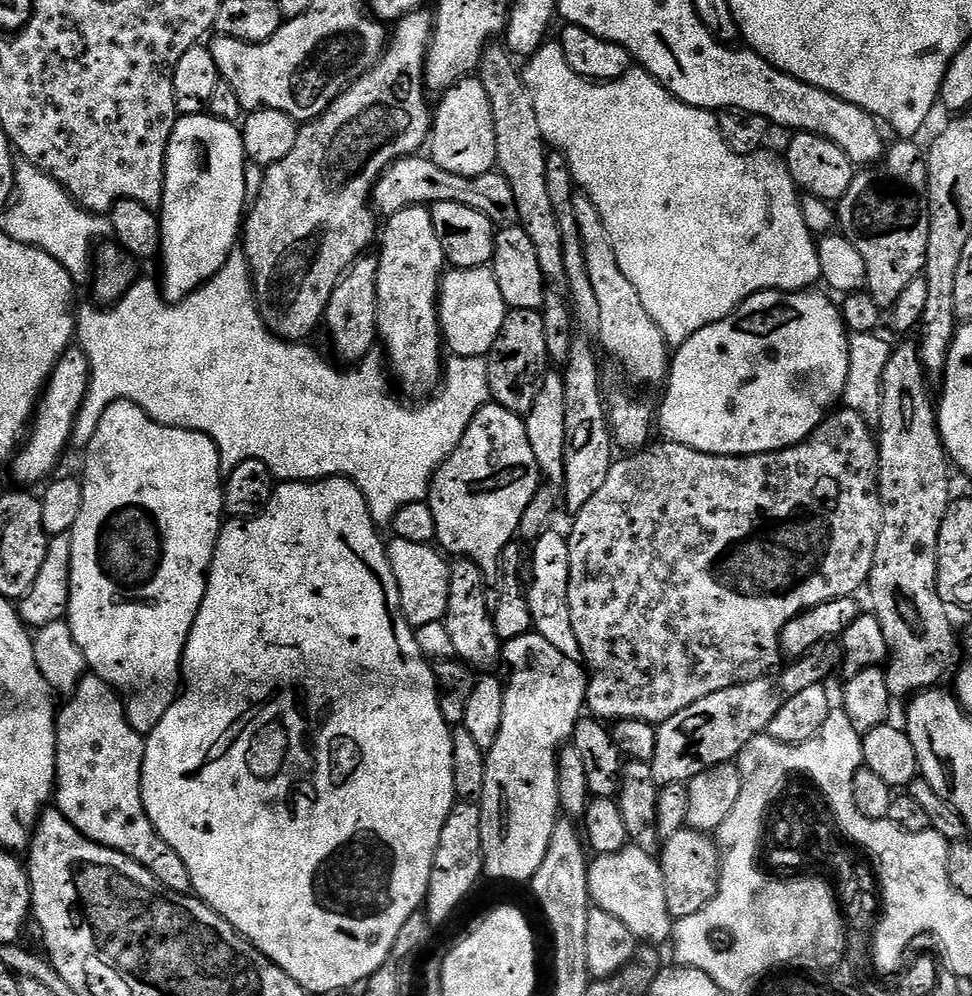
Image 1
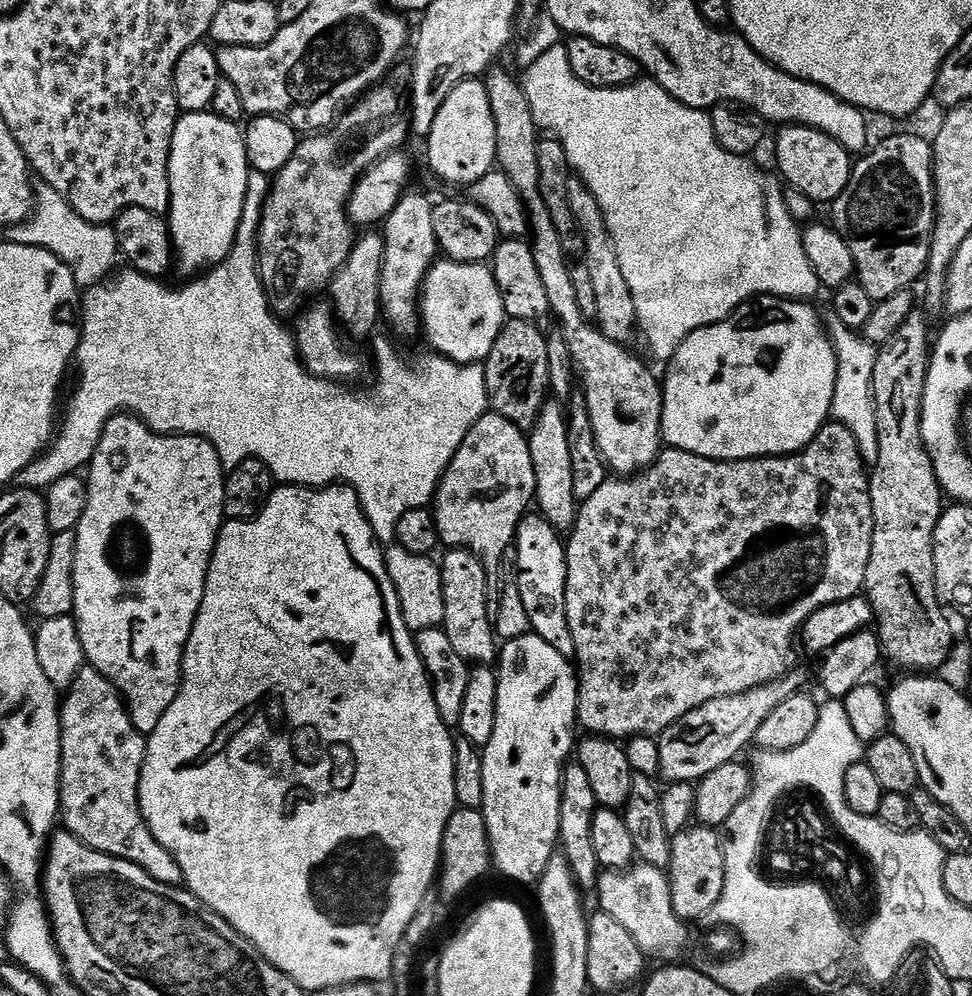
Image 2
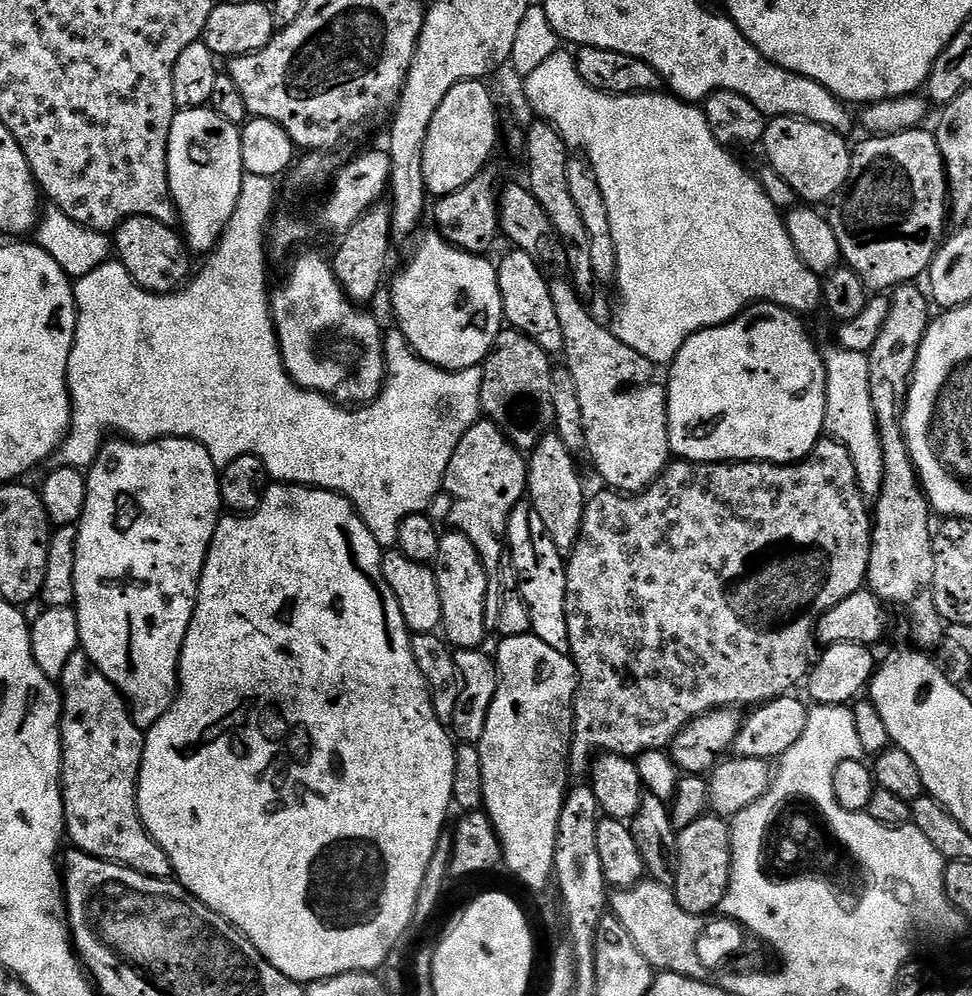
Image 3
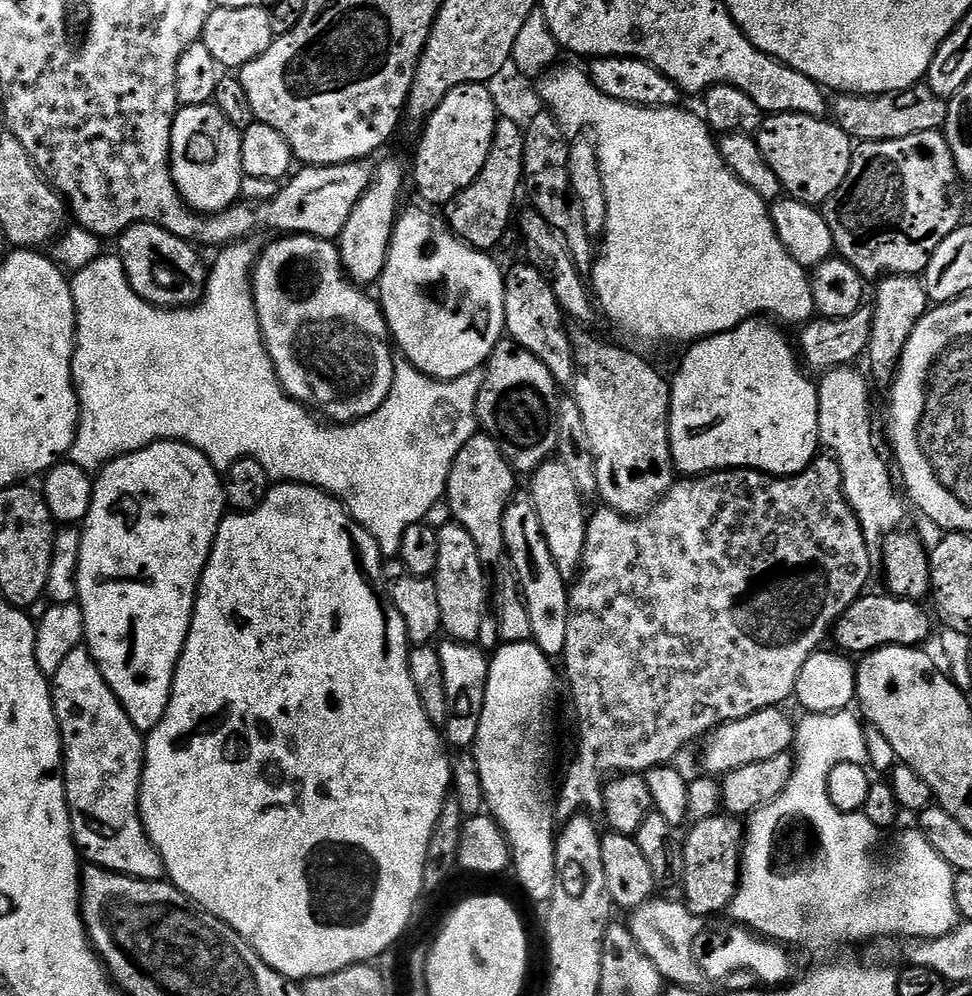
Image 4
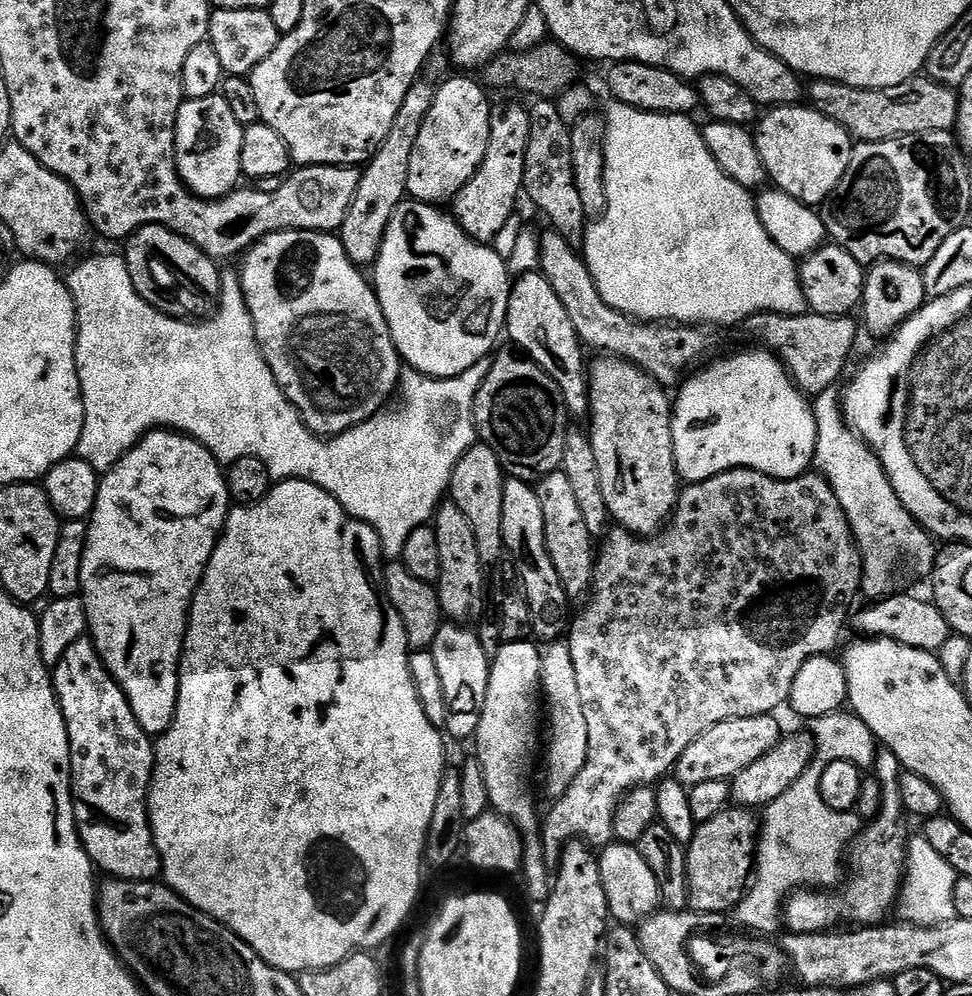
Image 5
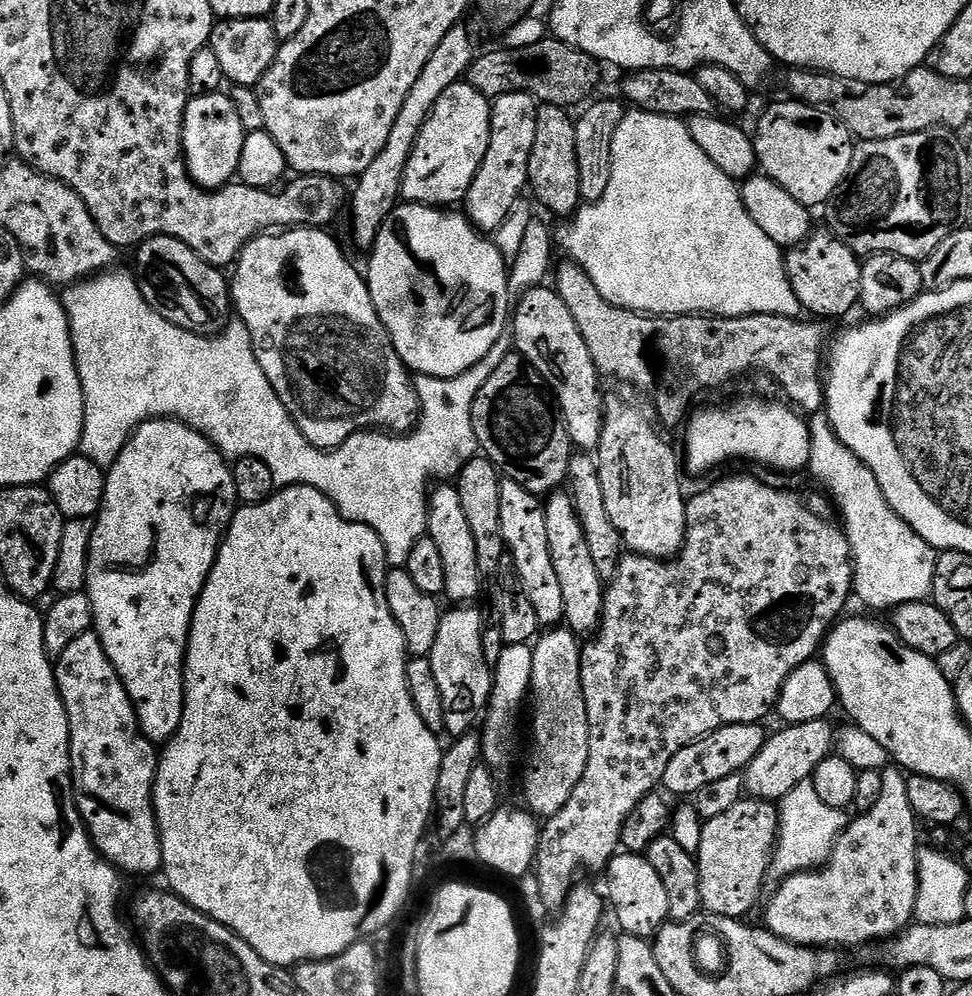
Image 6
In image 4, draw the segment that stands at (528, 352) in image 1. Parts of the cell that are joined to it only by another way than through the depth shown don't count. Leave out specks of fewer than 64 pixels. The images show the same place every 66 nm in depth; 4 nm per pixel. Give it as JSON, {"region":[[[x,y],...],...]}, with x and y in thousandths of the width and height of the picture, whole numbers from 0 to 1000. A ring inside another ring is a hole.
{"region":[[[516,339],[502,356],[502,363],[496,384],[496,392],[490,401],[490,421],[497,437],[508,440],[516,452],[516,456],[530,470],[532,475],[546,476],[572,458],[574,448],[574,412],[578,401],[577,391],[572,381],[562,371],[562,367],[545,351],[526,339]]]}

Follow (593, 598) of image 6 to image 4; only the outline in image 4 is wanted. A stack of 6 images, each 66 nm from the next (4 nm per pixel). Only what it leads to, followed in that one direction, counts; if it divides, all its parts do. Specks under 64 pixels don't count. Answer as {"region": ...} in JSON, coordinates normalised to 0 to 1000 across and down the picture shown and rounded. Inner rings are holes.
{"region":[[[566,460],[546,475],[547,491],[545,497],[549,504],[549,512],[553,512],[553,524],[558,524],[558,536],[562,536],[562,548],[566,548],[566,560],[570,560],[570,568],[574,568],[574,576],[578,576],[581,584],[592,583],[597,574],[599,556],[603,552],[603,532],[606,515],[601,514],[602,499],[597,497],[586,472],[575,460]]]}

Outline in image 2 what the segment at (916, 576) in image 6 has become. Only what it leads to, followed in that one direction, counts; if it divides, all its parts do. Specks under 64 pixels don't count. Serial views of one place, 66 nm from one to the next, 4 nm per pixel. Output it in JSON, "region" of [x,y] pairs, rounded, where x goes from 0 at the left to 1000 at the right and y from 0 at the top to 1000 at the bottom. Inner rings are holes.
{"region":[[[861,317],[851,318],[850,332],[860,356],[860,383],[854,418],[859,425],[868,426],[874,432],[874,436],[879,436],[890,467],[896,468],[903,460],[903,424],[897,399],[902,346],[886,339],[878,330],[870,328]]]}

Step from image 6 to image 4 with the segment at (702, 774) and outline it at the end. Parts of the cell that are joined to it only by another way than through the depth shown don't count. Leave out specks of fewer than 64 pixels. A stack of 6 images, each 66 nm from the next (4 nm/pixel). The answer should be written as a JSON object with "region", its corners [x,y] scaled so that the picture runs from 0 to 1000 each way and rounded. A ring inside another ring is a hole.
{"region":[[[801,710],[789,711],[762,723],[741,728],[727,740],[723,774],[744,781],[763,769],[772,769],[772,765],[788,765],[788,761],[800,761],[800,757],[811,755],[819,742],[819,727],[802,714],[807,713]]]}

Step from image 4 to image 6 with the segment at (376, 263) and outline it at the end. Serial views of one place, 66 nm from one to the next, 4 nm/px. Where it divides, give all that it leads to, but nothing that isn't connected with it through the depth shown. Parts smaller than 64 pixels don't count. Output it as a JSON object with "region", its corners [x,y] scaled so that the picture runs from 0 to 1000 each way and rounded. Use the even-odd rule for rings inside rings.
{"region":[[[477,22],[467,25],[459,38],[451,42],[447,54],[442,54],[438,66],[434,66],[434,74],[430,74],[426,86],[422,86],[422,94],[418,94],[418,102],[414,102],[409,118],[405,118],[405,128],[401,131],[401,139],[397,139],[397,147],[393,147],[389,159],[385,159],[381,167],[377,167],[374,174],[365,182],[366,190],[360,193],[362,241],[374,251],[383,250],[389,239],[389,231],[393,231],[399,216],[409,208],[414,175],[438,118],[442,118],[451,98],[455,98],[455,94],[459,94],[463,86],[474,83],[480,77],[481,68],[492,55],[490,36],[479,25]]]}

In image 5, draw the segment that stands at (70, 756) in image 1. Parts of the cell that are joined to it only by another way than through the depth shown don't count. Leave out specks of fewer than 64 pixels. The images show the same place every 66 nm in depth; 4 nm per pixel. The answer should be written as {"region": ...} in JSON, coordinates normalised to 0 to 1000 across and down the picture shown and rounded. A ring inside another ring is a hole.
{"region":[[[87,641],[85,643],[81,643],[80,645],[76,645],[76,649],[72,649],[68,652],[68,657],[64,657],[64,661],[62,664],[56,668],[52,672],[53,677],[53,688],[56,689],[56,693],[58,694],[58,704],[62,707],[62,712],[64,713],[64,721],[68,725],[68,737],[70,738],[70,744],[72,745],[72,769],[74,770],[74,793],[77,799],[77,802],[80,804],[78,807],[78,832],[82,835],[82,844],[84,845],[84,849],[88,853],[88,857],[95,863],[96,868],[104,877],[110,878],[112,881],[121,883],[121,884],[150,884],[153,886],[159,885],[162,881],[166,879],[167,868],[165,866],[165,854],[160,851],[160,846],[158,845],[158,841],[156,840],[156,827],[152,823],[152,791],[156,788],[156,774],[158,773],[158,769],[160,768],[160,752],[158,750],[157,740],[151,739],[151,737],[146,733],[146,729],[142,725],[142,721],[138,721],[138,713],[132,708],[132,702],[130,701],[130,697],[123,692],[121,689],[121,685],[117,680],[111,676],[111,670],[107,668],[105,665],[105,661],[103,660],[103,654],[99,652],[99,647],[95,644],[94,641]]]}

